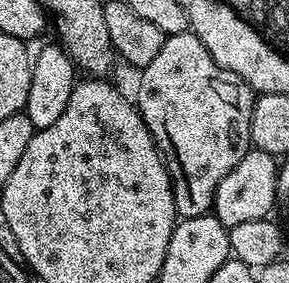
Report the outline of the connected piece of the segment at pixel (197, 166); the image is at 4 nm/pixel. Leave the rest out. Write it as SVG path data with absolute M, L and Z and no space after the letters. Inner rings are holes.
M189 30L168 36L164 46L160 46L160 54L156 54L156 58L152 58L152 62L148 62L148 66L141 69L139 76L142 77L138 80L138 96L136 95L138 112L144 118L148 130L156 142L158 153L162 155L162 160L166 164L172 182L178 215L182 218L196 218L197 216L207 215L214 207L214 191L220 186L220 182L224 182L224 174L228 174L228 170L232 170L232 166L236 166L236 162L240 162L240 158L244 158L244 154L249 152L252 147L250 127L252 126L252 110L254 109L256 93L250 85L245 84L236 74L232 74L232 70L224 70L224 66L217 64L212 58L212 54L208 54L204 42L200 42L197 34Z

